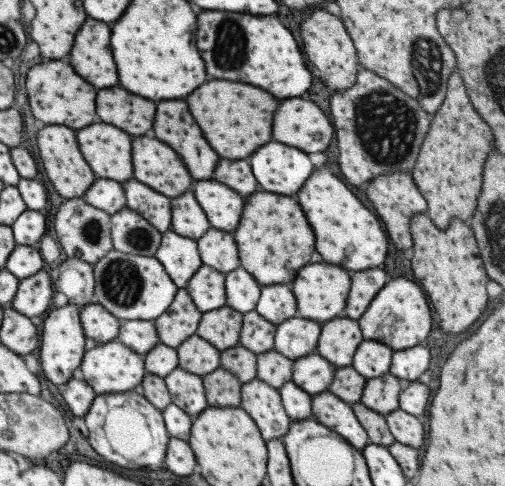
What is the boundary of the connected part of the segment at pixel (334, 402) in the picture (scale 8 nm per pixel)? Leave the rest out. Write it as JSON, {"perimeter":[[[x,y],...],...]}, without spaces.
{"perimeter":[[[330,392],[311,396],[311,418],[340,435],[350,446],[364,448],[369,438],[347,402]]]}

